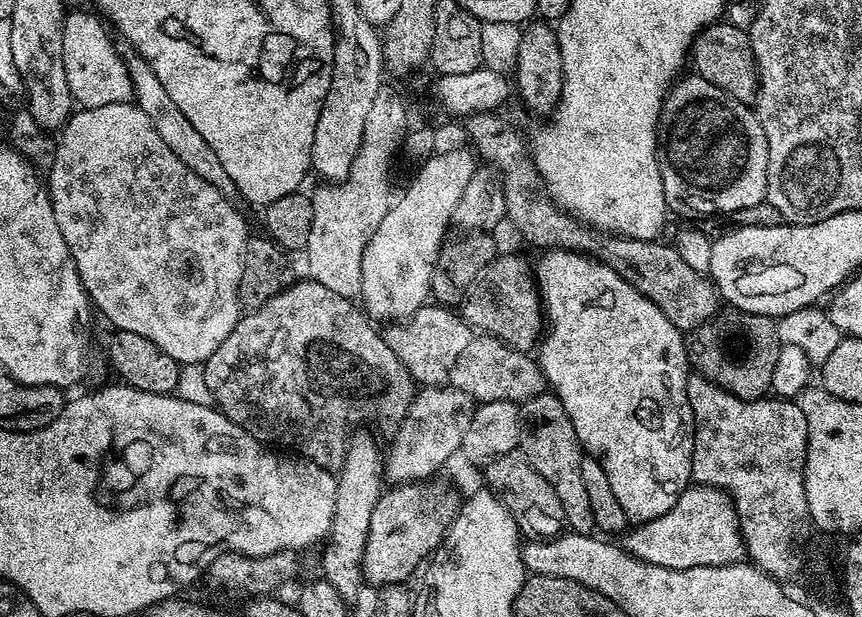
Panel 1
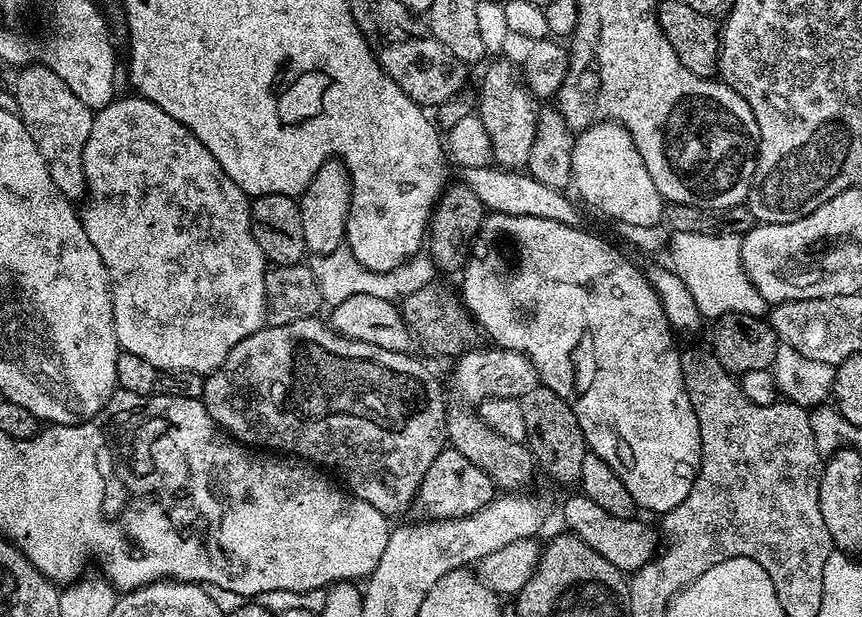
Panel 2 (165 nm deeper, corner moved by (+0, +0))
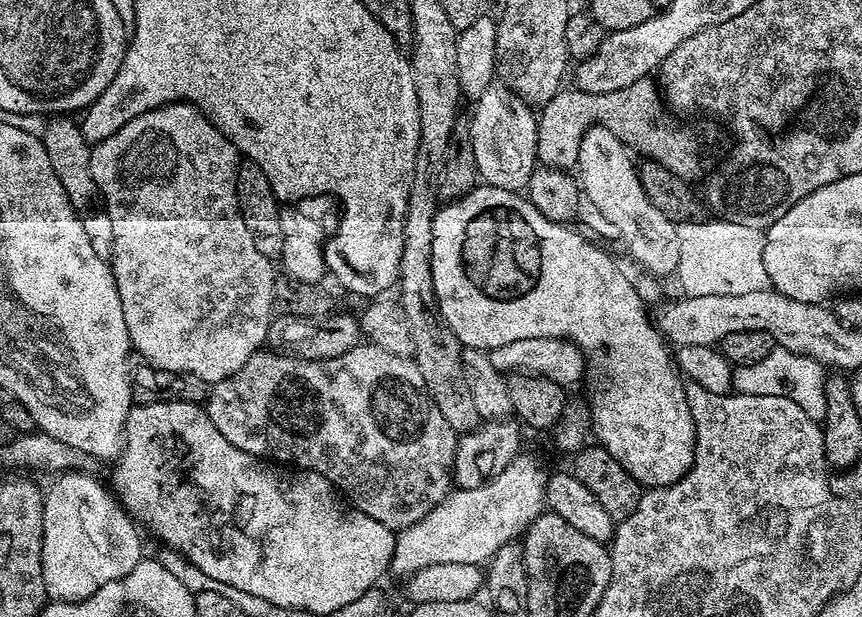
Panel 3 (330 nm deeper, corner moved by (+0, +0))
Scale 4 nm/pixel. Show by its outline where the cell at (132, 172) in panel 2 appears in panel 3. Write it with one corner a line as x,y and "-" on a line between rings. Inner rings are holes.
177,102
165,104
162,108
155,108
146,114
138,114
122,130
110,134
102,142
91,145
90,174
94,174
96,191
106,205
110,222
114,226
114,246
112,247
112,273
114,282
118,286
118,298
122,298
122,314
126,318
129,345
134,349
141,361
153,364
156,368
169,374
179,374
181,377
193,376
196,380
205,380
208,386
222,382
222,378
230,378
256,352
265,347
268,331
274,319
274,286
278,279
273,261
267,260
254,246
250,239
250,230
246,230
246,222
242,222
242,214
236,197
236,165
238,153
221,132
219,132
208,117
192,104

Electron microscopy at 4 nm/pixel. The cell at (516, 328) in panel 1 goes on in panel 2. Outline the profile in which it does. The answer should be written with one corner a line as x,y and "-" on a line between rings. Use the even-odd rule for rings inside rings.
433,282
424,289
409,293
399,301
398,307
406,326
413,337
428,352
437,352
440,356
459,357
461,354
477,347
482,333
463,300
455,291
439,288
439,283

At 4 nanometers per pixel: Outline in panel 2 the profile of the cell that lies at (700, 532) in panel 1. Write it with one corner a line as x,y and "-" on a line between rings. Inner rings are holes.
575,494
564,504
564,524
571,535
582,538
590,550
598,550
610,566
618,566
618,570
625,574
637,572
646,562
650,562
658,551
658,536
651,532
640,518
627,520
626,518
614,518
602,510
602,506
597,506
590,502
582,494

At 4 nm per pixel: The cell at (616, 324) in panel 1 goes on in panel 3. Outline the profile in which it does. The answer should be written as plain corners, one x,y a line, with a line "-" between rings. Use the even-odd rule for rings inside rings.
481,183
460,199
445,203
434,217
434,242
432,243
432,281
437,313
464,348
491,350
498,346
506,346
506,342
518,342
518,338
558,338
578,345
586,357
586,385
588,384
589,390
592,391
591,431
600,432
604,424
608,424
609,437
604,436
598,440
599,447
611,448
614,458
618,458
618,462
622,462
622,466
626,466
626,470
630,470
630,474
634,474
636,481
645,489
668,488
686,475
694,462
696,435
690,406
686,402
684,393
685,381
676,366
668,341
656,329
653,317
650,315
650,308
648,312
639,290
632,285
631,278
616,265
616,260
610,253
603,252
596,244
591,244
587,240
589,237
583,231
580,232
575,232
568,224
559,224
546,218
546,214
539,212
529,202
527,195
511,192
505,188
496,188
492,184

